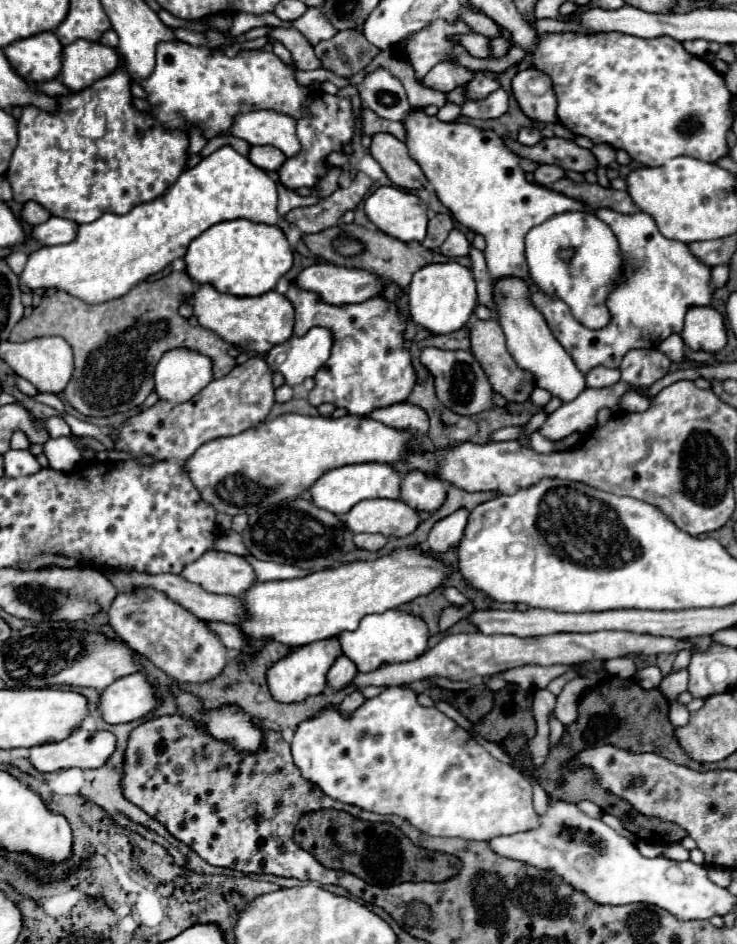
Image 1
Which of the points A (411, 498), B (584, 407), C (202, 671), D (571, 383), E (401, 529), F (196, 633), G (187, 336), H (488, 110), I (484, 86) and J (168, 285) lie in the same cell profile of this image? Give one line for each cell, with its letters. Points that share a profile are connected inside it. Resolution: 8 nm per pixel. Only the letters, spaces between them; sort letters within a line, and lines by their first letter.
A
B
C F
D
E
G J
H
I

